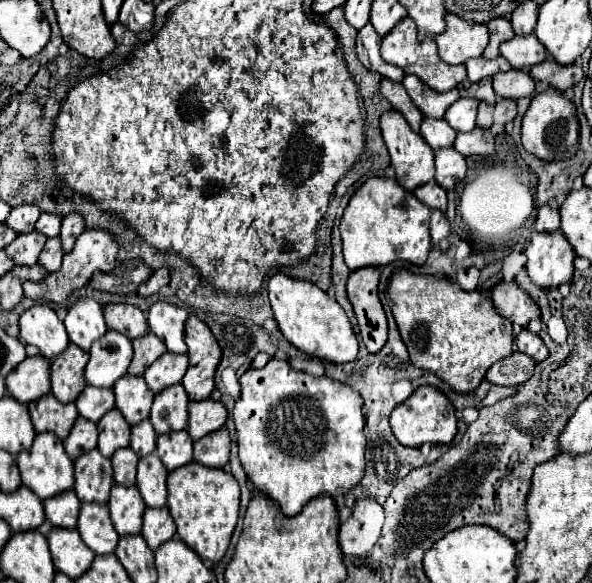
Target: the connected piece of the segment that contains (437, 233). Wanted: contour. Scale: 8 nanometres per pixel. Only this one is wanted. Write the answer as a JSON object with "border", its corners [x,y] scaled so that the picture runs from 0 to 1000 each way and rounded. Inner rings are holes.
{"border":[[[730,364],[726,401],[730,401],[730,415],[736,425],[753,429],[760,422],[760,384],[757,384],[750,364]]]}

